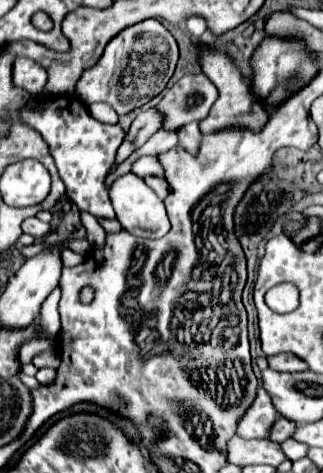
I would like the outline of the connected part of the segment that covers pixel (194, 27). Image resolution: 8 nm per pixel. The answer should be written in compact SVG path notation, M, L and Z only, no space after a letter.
M189 16L185 22L185 28L193 39L198 39L200 34L207 30L207 24L205 24L205 18L201 16Z

